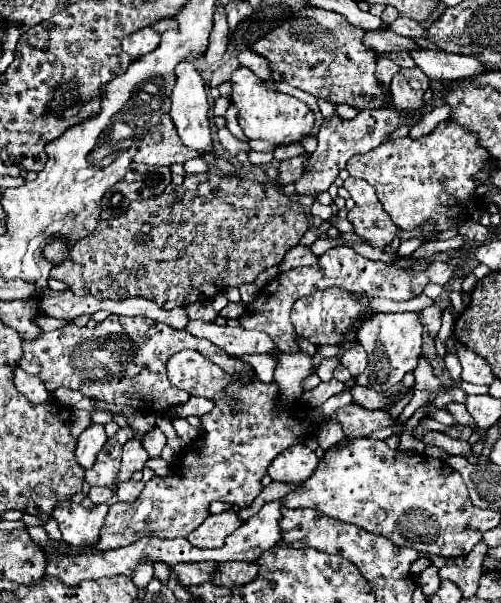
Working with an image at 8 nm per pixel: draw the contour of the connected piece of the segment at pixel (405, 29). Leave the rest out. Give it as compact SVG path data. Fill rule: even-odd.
M399 17L399 19L391 25L391 31L399 33L399 35L407 35L407 37L427 39L427 29L425 29L421 23L411 21L411 19L405 19L405 17Z

